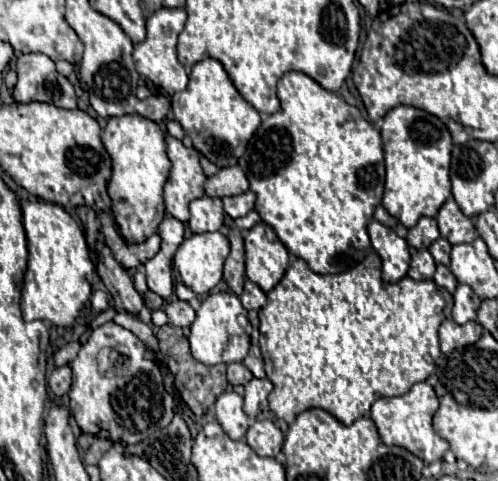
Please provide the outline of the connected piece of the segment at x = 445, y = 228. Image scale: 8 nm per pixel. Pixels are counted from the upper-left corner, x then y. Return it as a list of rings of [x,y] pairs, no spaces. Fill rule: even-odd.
[[[450,197],[442,209],[438,211],[438,229],[440,229],[440,235],[444,239],[448,239],[452,245],[456,243],[472,243],[476,239],[476,229],[474,229],[474,223],[470,217],[466,217],[456,201]]]

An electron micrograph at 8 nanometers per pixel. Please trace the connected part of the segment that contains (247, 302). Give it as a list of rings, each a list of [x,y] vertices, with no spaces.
[[[246,281],[244,283],[244,293],[240,295],[240,301],[242,305],[250,311],[250,309],[262,309],[266,305],[266,293],[252,281]]]

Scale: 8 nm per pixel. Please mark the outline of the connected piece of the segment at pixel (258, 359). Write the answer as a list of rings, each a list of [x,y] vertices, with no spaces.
[[[254,335],[254,339],[252,339],[250,353],[248,353],[248,357],[246,357],[242,363],[252,371],[254,377],[266,377],[266,375],[264,375],[264,361],[262,361],[262,355],[260,355],[260,347],[258,347],[256,335]]]

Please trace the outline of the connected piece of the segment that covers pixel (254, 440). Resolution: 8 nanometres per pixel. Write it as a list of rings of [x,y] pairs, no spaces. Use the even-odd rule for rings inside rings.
[[[268,419],[256,421],[248,433],[246,433],[246,443],[262,457],[276,457],[282,449],[284,435],[282,431]]]

